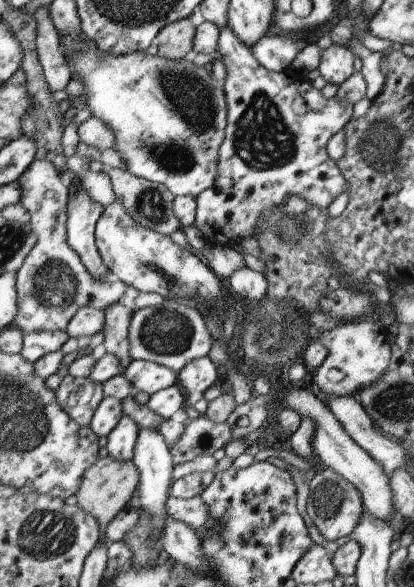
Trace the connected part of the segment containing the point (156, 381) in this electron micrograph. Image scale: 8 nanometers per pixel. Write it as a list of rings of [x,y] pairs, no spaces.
[[[143,359],[132,360],[122,375],[129,381],[133,392],[145,392],[149,397],[154,392],[177,384],[177,375],[172,370]]]

